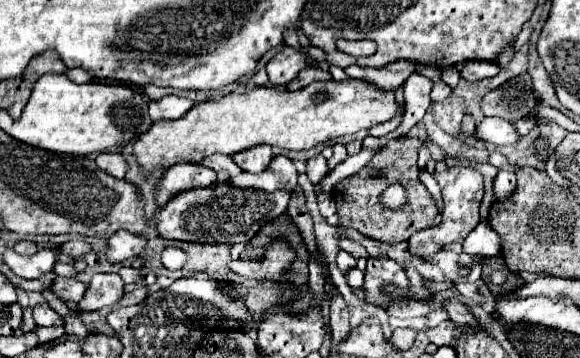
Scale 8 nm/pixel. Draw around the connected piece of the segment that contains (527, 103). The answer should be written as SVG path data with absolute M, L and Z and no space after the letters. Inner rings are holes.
M521 74L507 80L503 86L491 90L483 98L481 110L485 116L499 116L509 122L517 122L525 116L531 116L537 104L539 104L539 98L533 90L531 76Z

